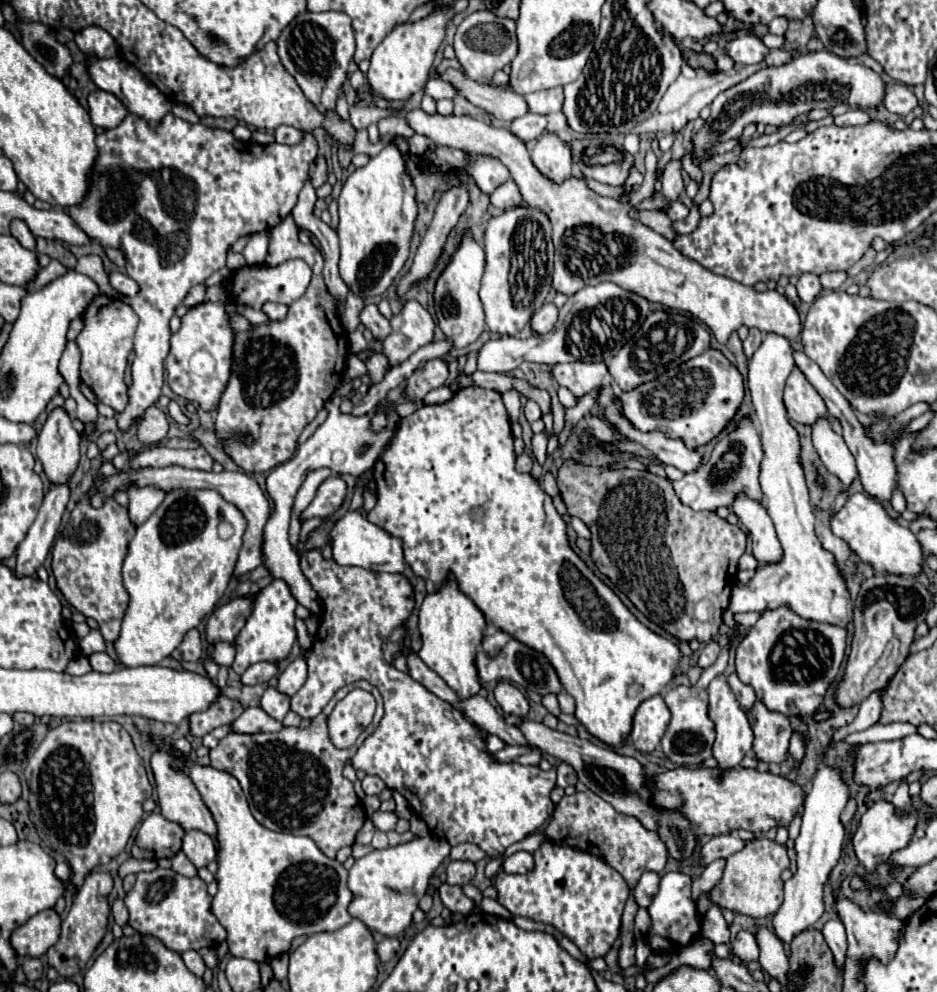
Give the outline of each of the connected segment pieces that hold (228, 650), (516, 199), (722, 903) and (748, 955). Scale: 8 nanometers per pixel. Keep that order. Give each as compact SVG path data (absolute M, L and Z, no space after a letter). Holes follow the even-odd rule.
M218 642L214 646L214 662L220 666L232 666L234 662L234 646L228 642Z
M508 180L504 184L500 184L492 194L490 194L490 204L500 208L500 210L508 210L514 208L518 204L522 204L522 196L518 192L518 186L514 180Z
M754 838L754 840L746 842L744 850L726 858L722 880L710 890L710 898L720 908L728 908L728 910L744 914L744 916L752 916L752 918L772 916L772 914L776 914L776 910L782 904L784 892L782 892L780 874L788 866L790 866L790 860L786 854L786 846L780 846L778 842L768 840L768 838ZM734 880L740 882L738 888L732 886Z
M742 930L738 932L736 940L732 942L732 952L742 958L744 962L752 962L752 960L758 960L760 956L760 948L758 948L758 942L756 942L756 936L748 930Z

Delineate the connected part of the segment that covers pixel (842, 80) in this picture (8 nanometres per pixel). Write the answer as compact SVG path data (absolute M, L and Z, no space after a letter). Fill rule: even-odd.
M830 52L802 54L786 66L764 68L744 82L728 88L712 102L710 126L706 122L692 140L692 162L698 166L700 162L712 158L712 148L716 144L740 138L744 126L748 124L786 126L796 116L806 114L812 108L832 108L840 102L846 102L854 108L878 108L884 100L884 90L886 82L872 68L866 68L862 64L848 64L846 60ZM722 96L732 96L732 106L730 102L726 102L726 108L722 108Z

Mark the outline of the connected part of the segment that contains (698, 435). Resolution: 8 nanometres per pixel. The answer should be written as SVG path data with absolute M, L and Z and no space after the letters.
M720 350L704 354L666 370L660 378L636 386L636 390L620 392L622 414L640 432L664 432L668 438L684 440L688 448L698 448L722 432L728 420L736 414L744 398L740 372L726 360Z

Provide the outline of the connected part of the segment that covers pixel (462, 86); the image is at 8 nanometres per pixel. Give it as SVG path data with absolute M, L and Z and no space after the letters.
M448 68L440 78L452 82L462 96L466 96L472 104L486 110L488 114L496 116L498 120L512 122L528 112L528 104L524 102L524 98L510 88L500 88L494 84L478 84L452 68Z

